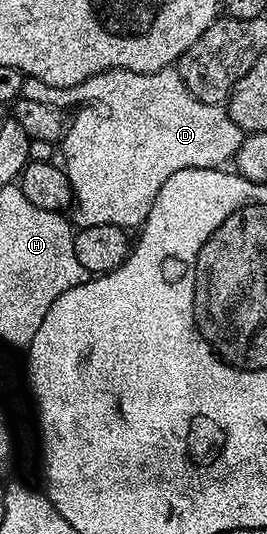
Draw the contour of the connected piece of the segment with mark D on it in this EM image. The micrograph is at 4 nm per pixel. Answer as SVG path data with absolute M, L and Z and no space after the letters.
M177 67L160 69L154 73L130 72L126 69L108 69L95 74L82 84L70 88L47 86L42 80L25 77L22 96L26 100L45 102L59 110L80 104L100 104L110 111L107 114L77 114L73 124L65 129L60 141L64 156L62 168L70 180L74 210L76 206L77 227L122 226L125 228L143 227L150 216L150 208L162 192L162 184L174 172L188 167L219 169L231 163L238 148L244 143L245 131L234 124L223 105L210 105L198 100L185 86Z

